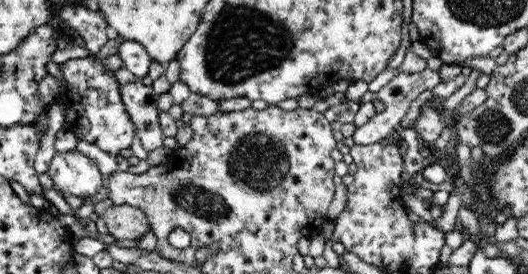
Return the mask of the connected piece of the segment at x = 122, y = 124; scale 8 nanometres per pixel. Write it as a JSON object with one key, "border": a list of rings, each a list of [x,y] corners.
{"border":[[[92,54],[59,65],[67,86],[59,88],[56,98],[66,110],[67,125],[64,128],[70,129],[79,141],[95,144],[100,150],[113,156],[130,147],[134,142],[135,126],[122,103],[120,83],[114,76],[115,72],[105,70],[101,60]]]}

